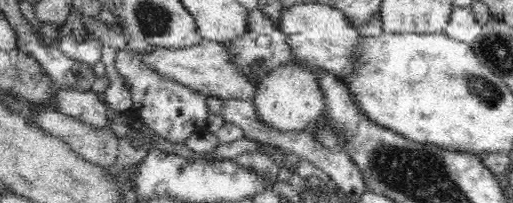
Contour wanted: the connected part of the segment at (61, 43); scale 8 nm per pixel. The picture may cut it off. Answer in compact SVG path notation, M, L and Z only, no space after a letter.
M67 24L59 26L57 50L61 51L69 59L87 63L89 67L94 67L102 59L99 41L89 39L89 37L79 39Z

